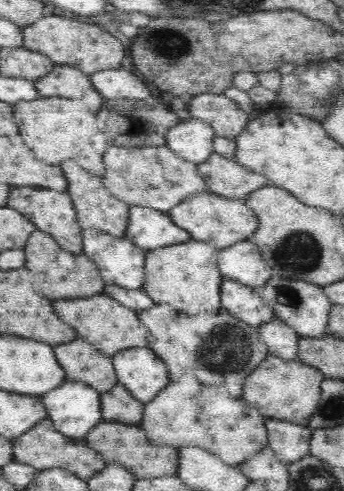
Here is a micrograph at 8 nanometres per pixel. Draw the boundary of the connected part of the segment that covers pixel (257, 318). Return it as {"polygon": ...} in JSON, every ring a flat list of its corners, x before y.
{"polygon":[[223,279,219,294,224,310,255,328,275,317,272,307,266,305,255,288,243,283]]}

